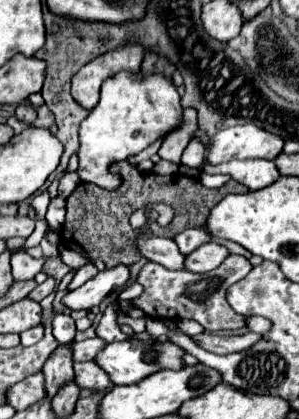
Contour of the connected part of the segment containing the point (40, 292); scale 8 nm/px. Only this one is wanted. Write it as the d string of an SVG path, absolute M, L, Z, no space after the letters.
M48 277L44 283L40 283L40 285L36 285L36 289L28 295L30 299L34 299L34 301L42 301L46 295L50 295L52 291L54 291L54 287L56 287L56 281L54 281L54 277Z

